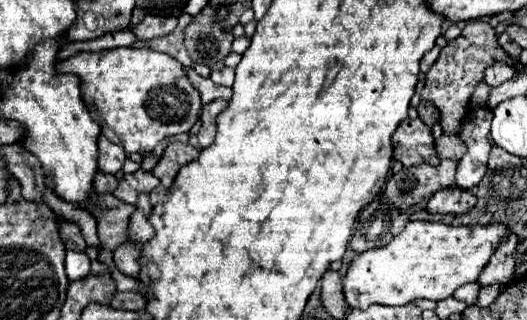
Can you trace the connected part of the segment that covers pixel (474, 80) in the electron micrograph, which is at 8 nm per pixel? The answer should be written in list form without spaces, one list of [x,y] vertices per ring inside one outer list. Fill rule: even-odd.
[[[472,21],[470,25],[466,25],[462,29],[458,39],[450,41],[440,51],[440,57],[436,59],[432,69],[426,73],[422,101],[430,101],[440,109],[442,125],[444,125],[446,133],[460,131],[460,123],[468,113],[470,95],[472,95],[474,87],[478,85],[478,81],[482,81],[484,69],[488,67],[488,63],[494,63],[496,59],[506,59],[506,57],[508,55],[496,43],[494,27],[490,27],[486,21]]]

